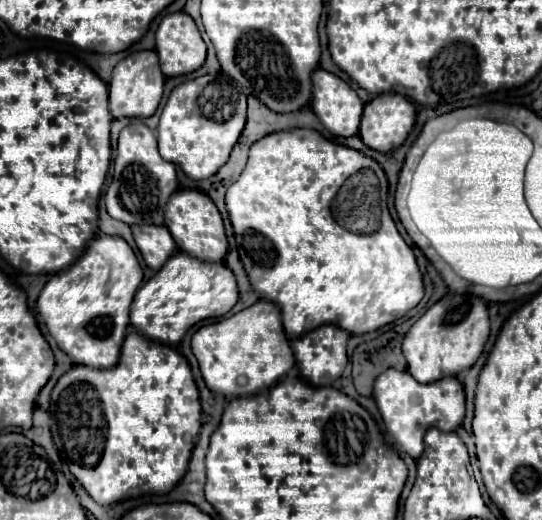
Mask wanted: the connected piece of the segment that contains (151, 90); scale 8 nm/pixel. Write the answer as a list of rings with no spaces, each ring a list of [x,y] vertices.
[[[137,51],[121,59],[113,69],[113,79],[109,83],[109,111],[113,117],[151,117],[163,97],[165,77],[159,69],[159,59],[155,51]]]

